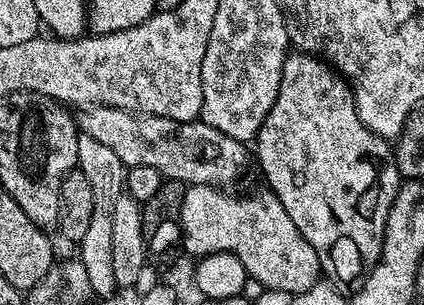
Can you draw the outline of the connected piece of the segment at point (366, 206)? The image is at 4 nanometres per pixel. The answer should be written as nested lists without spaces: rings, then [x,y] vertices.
[[[288,53],[281,68],[277,100],[261,124],[259,137],[254,139],[253,154],[259,157],[266,189],[281,200],[281,208],[289,212],[289,220],[297,224],[297,232],[317,252],[320,271],[343,288],[350,282],[362,283],[381,256],[385,224],[401,185],[401,175],[392,143],[365,128],[346,78],[313,54]]]

